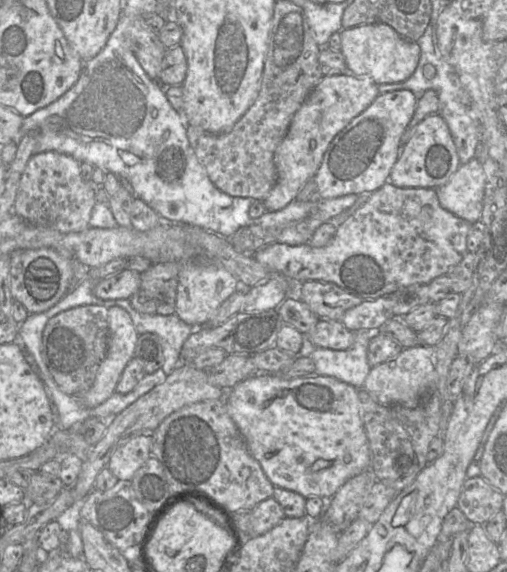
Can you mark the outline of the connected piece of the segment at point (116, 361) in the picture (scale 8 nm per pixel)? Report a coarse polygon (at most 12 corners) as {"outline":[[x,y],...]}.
{"outline":[[108,308],[107,354],[80,397],[94,408],[116,389],[138,333],[129,313]]}

